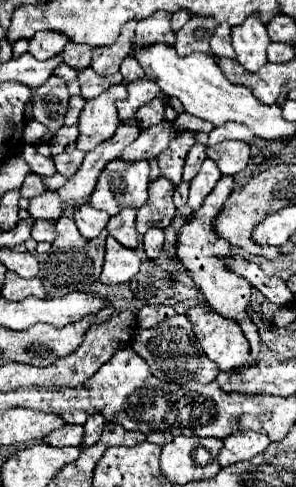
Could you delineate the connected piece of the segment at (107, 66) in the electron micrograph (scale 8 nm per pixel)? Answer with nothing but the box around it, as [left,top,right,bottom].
[91,20,135,76]

